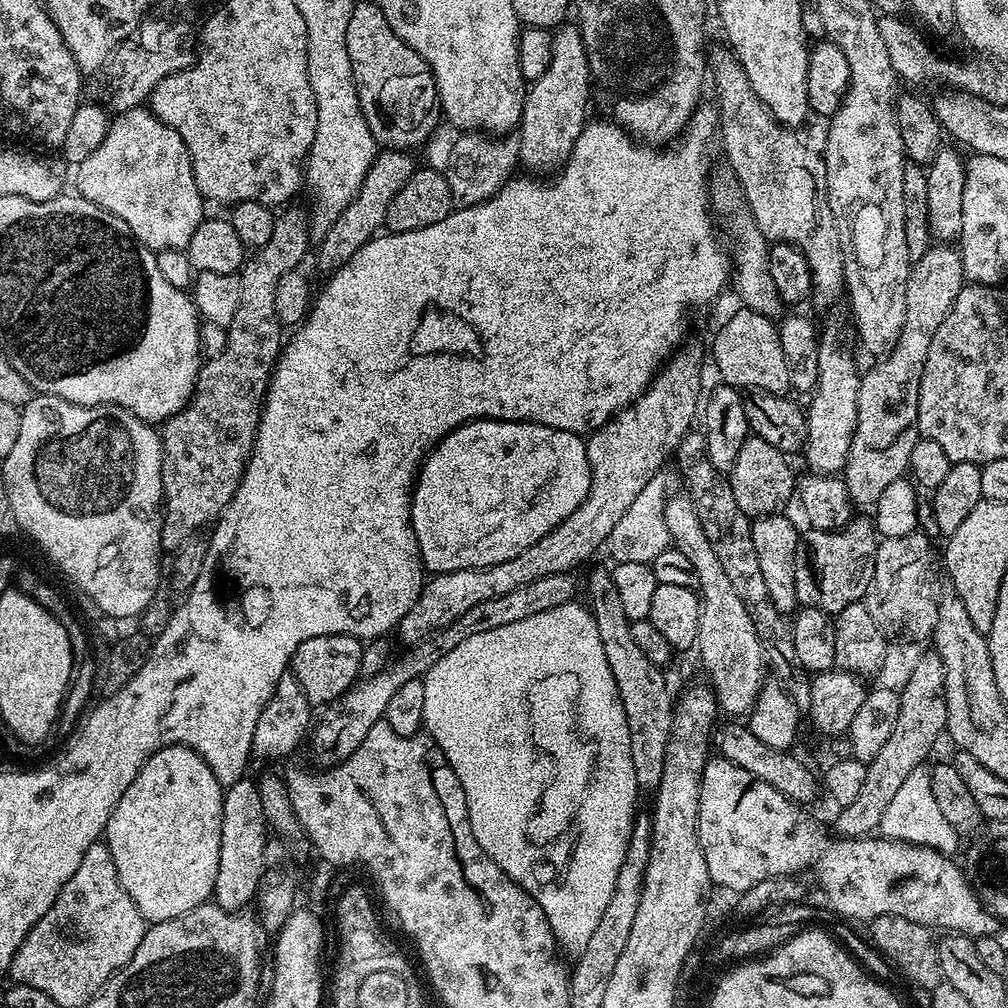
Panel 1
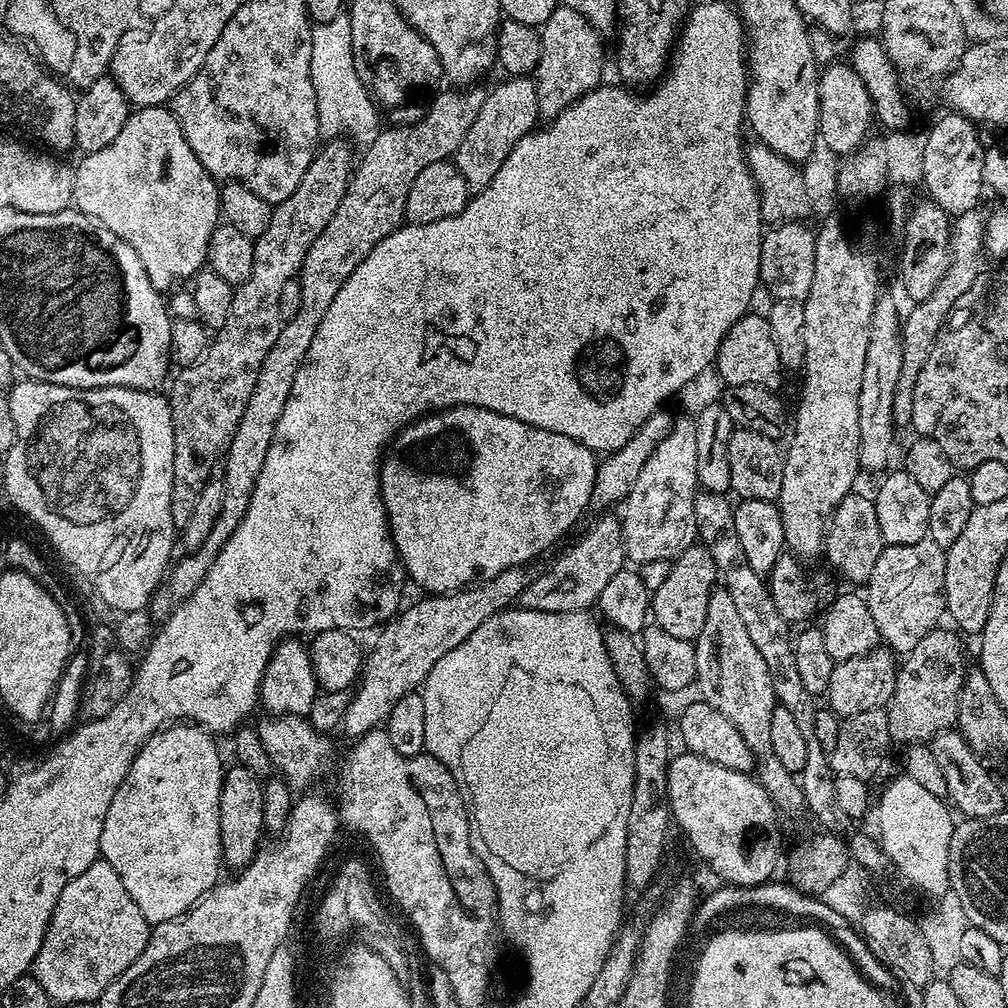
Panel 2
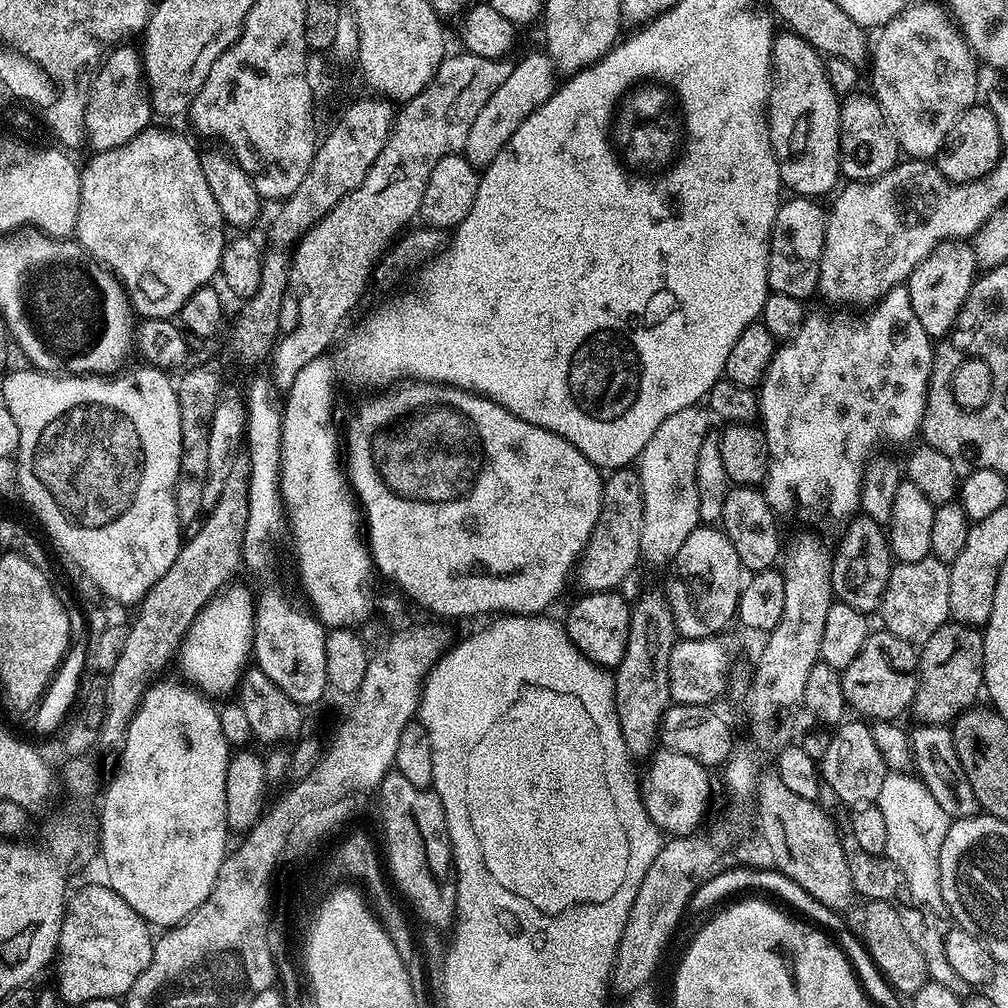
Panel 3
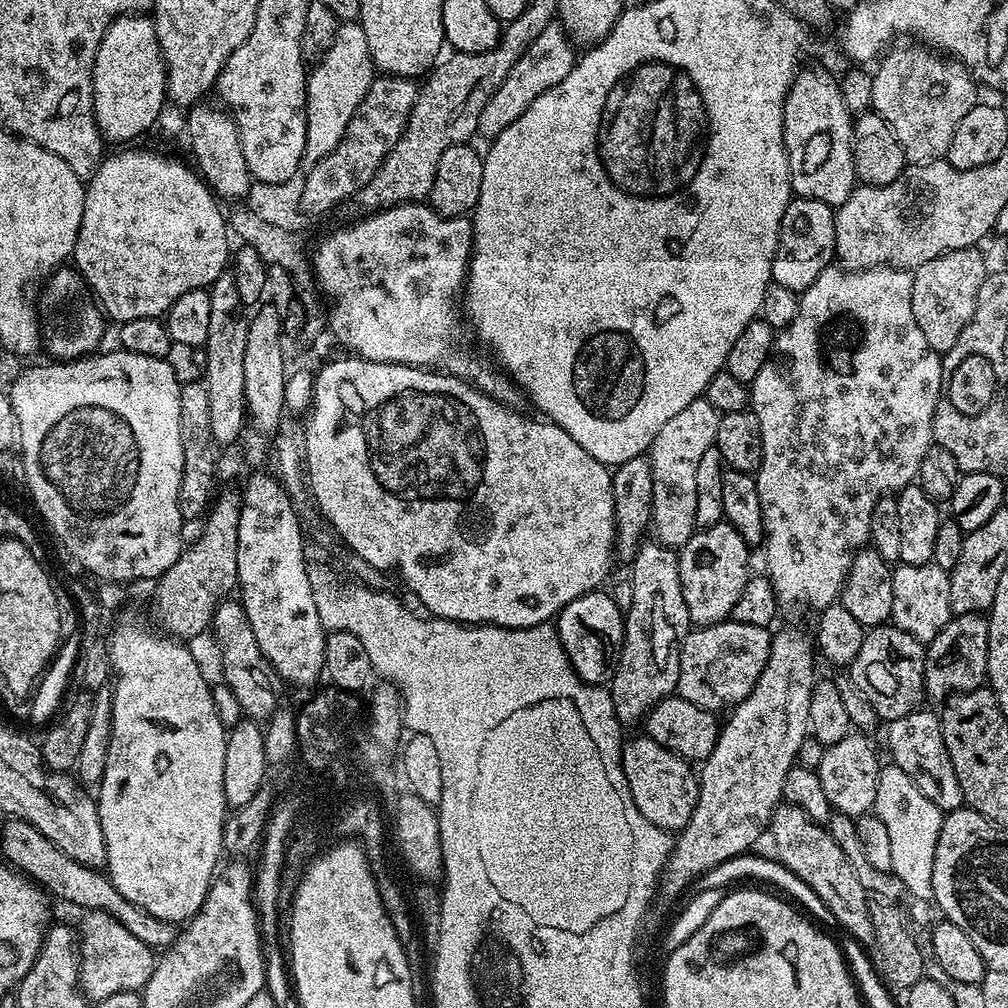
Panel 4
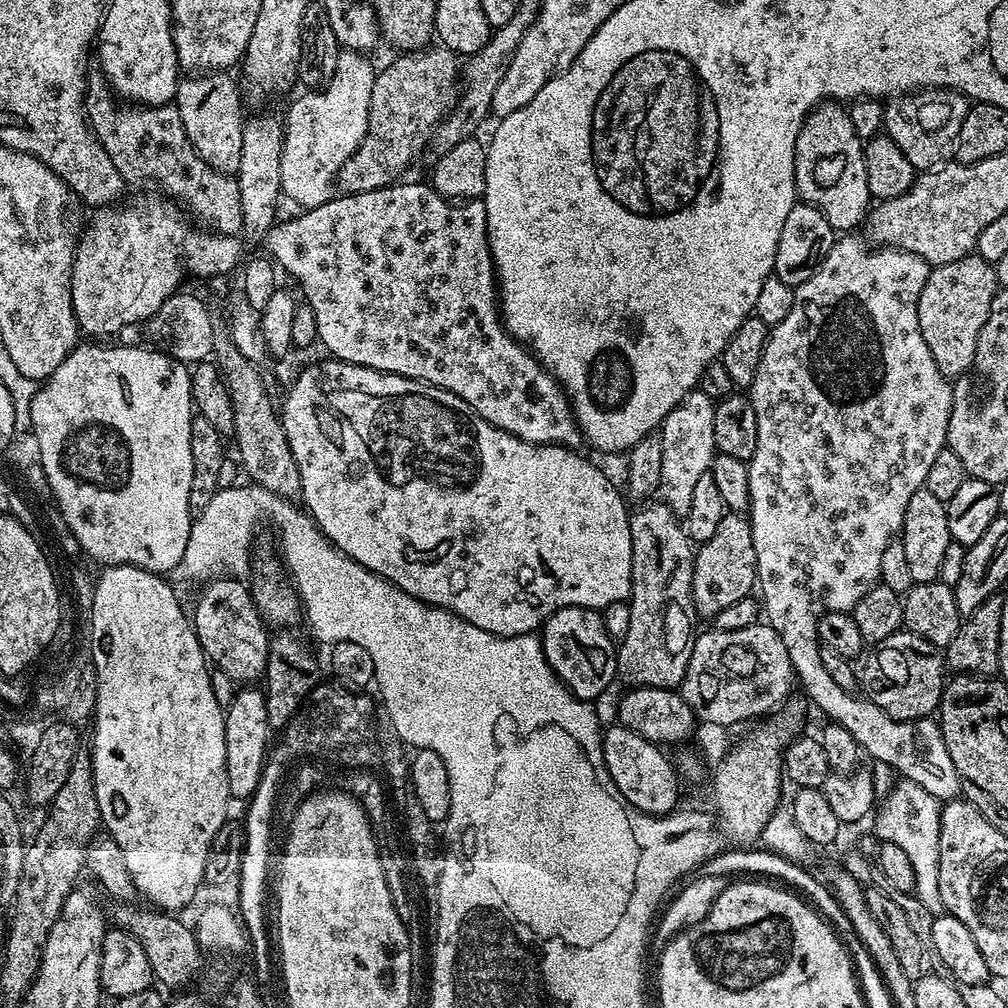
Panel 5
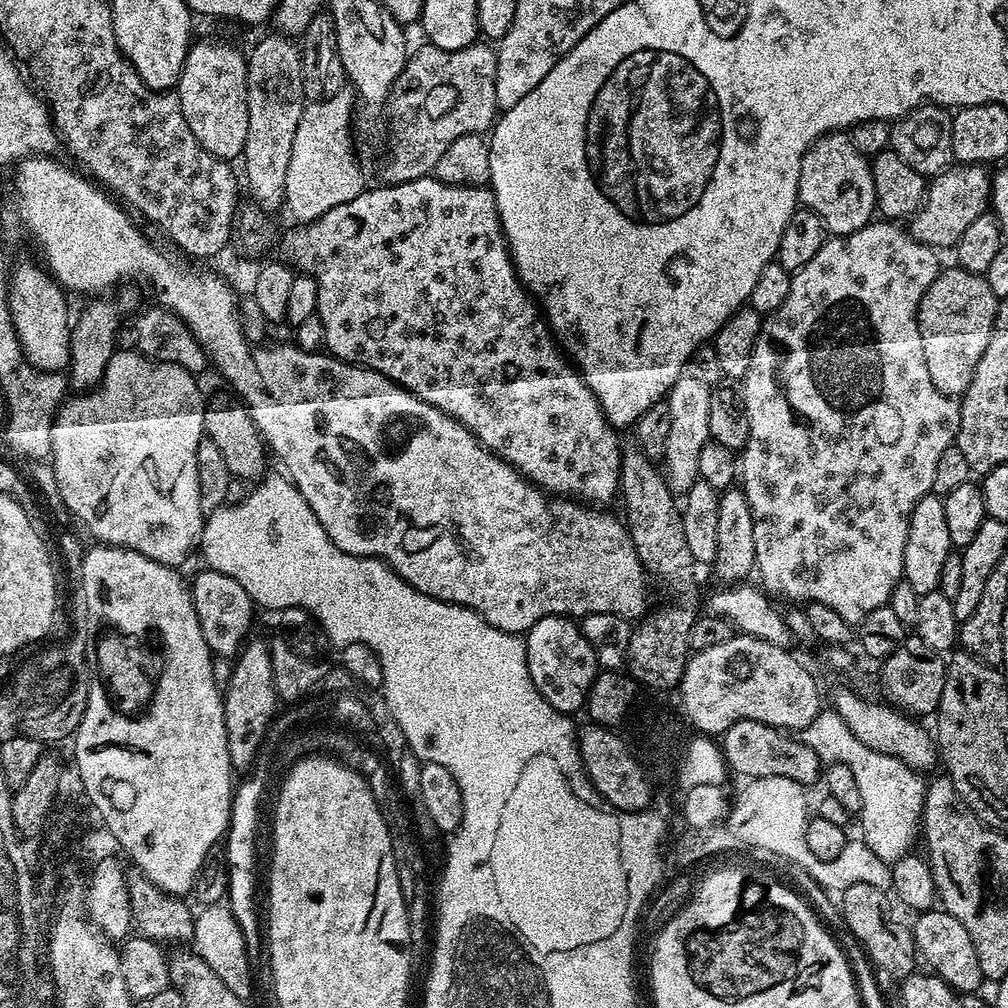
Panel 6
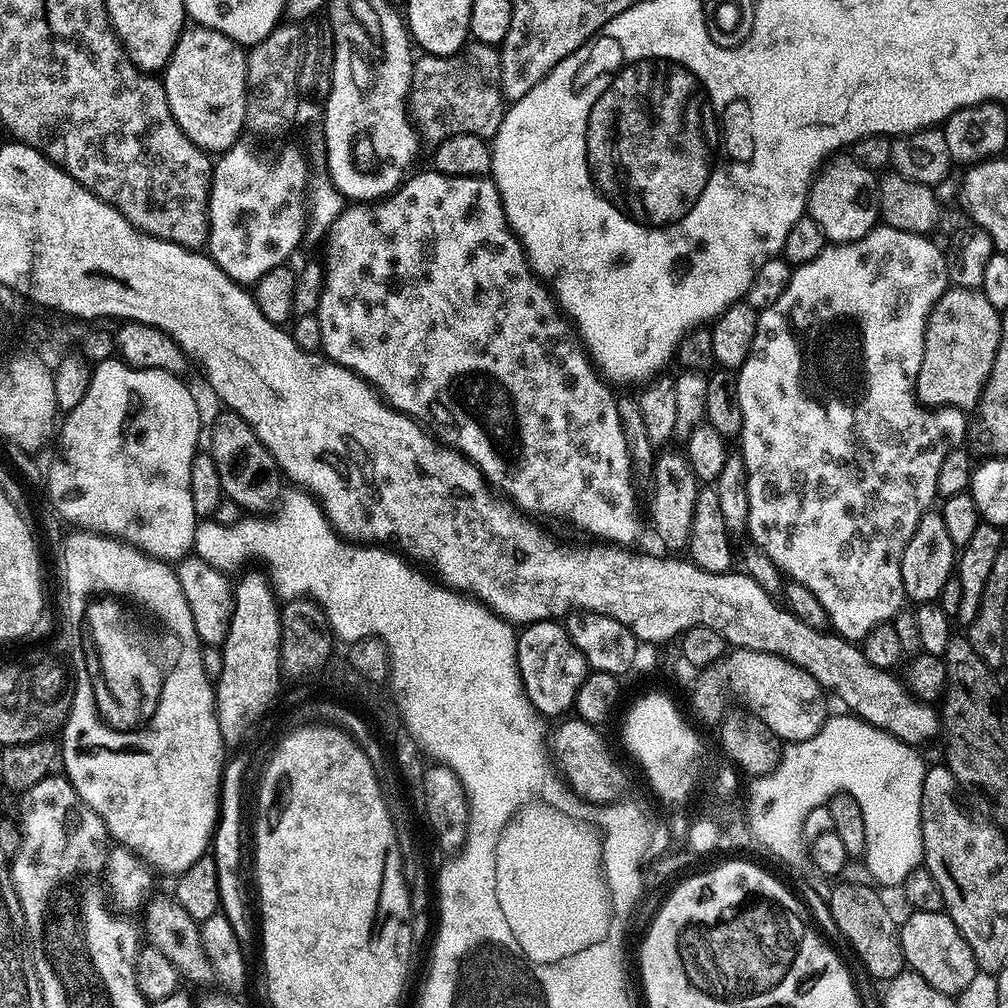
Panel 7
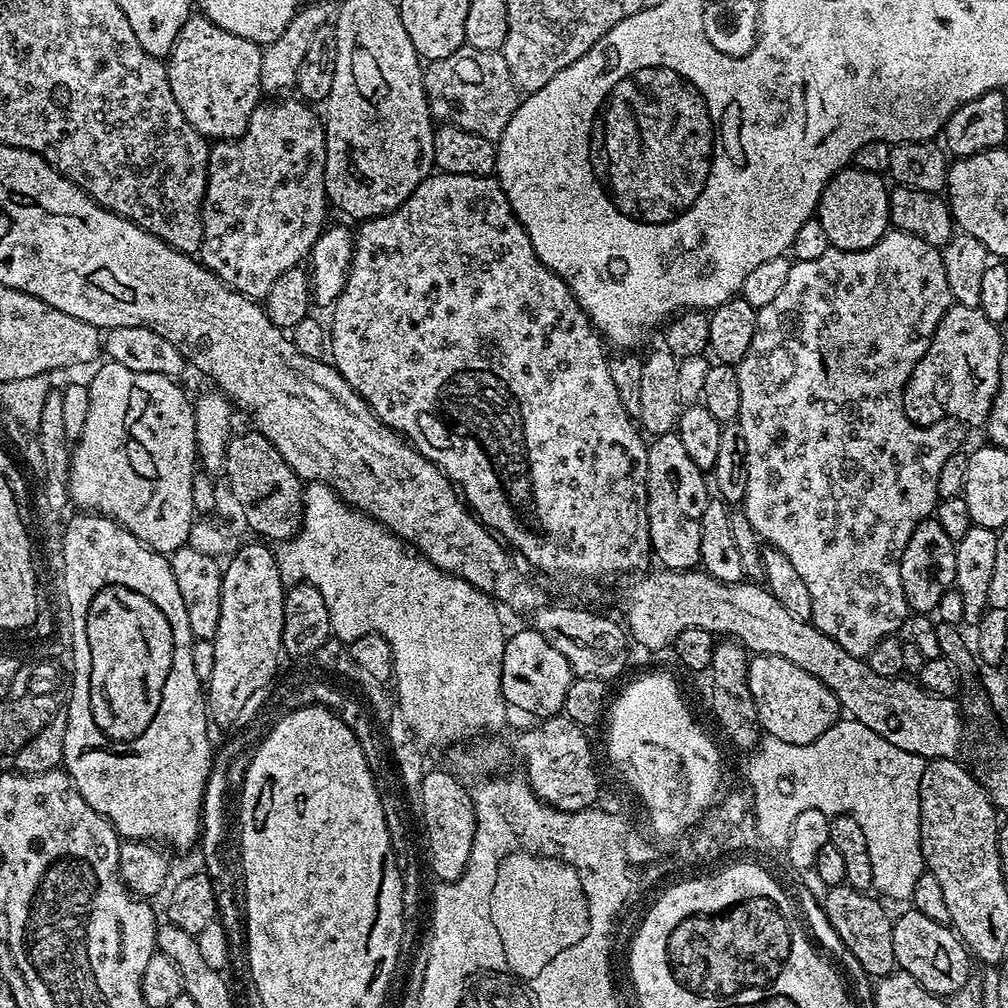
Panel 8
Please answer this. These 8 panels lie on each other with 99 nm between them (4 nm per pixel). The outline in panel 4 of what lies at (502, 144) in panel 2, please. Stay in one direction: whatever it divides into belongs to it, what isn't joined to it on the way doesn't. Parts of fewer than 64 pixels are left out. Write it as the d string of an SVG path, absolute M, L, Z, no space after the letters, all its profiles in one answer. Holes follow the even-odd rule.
M554 22L546 26L546 30L542 30L542 34L538 34L538 39L530 45L530 50L526 50L526 54L522 54L522 58L514 62L510 74L506 74L502 86L494 90L490 102L486 102L482 115L478 117L477 133L481 137L484 135L488 136L487 138L494 138L502 134L502 130L506 130L510 122L522 118L522 114L526 114L526 106L530 106L530 102L534 102L538 94L546 94L550 86L562 82L562 78L570 74L578 59L577 53L572 53L572 48L574 49L573 41L568 39L567 32L559 23Z

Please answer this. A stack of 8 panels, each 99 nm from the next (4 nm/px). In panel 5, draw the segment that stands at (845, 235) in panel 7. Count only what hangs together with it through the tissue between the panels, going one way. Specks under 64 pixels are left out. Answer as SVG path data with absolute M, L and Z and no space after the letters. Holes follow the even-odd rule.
M821 102L808 113L807 118L802 122L802 128L798 130L798 138L796 139L796 145L794 146L794 174L796 175L797 197L799 197L801 201L816 205L817 210L826 218L826 222L830 222L830 226L833 230L840 234L848 234L853 230L856 230L856 227L858 227L859 224L861 227L862 214L867 213L870 208L870 197L868 194L868 187L866 186L866 162L862 155L862 141L860 135L854 130L854 126L850 122L847 107L841 106L836 102Z

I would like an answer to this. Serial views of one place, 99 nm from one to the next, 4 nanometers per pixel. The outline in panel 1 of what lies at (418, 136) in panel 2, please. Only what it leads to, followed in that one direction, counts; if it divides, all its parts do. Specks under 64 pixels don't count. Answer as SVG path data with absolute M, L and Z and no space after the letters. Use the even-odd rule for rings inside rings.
M380 150L377 151L370 170L366 170L366 178L358 190L358 194L342 210L342 214L330 226L330 230L319 241L320 264L327 270L341 268L357 250L371 240L385 227L384 219L390 202L394 202L394 194L406 186L406 182L416 171L417 161L411 160L409 153L404 150Z

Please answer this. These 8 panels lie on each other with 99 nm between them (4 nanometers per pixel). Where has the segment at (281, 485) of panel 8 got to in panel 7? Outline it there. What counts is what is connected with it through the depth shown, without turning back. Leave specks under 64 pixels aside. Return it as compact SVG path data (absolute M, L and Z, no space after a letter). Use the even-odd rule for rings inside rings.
M220 410L220 413L217 414L216 421L212 424L210 451L214 462L218 466L218 476L222 478L222 490L229 501L233 500L240 508L248 508L244 510L252 514L258 514L269 509L266 507L277 501L282 492L282 487L280 488L280 480L282 481L280 467L277 466L276 459L270 454L267 446L258 438L258 434L237 412Z

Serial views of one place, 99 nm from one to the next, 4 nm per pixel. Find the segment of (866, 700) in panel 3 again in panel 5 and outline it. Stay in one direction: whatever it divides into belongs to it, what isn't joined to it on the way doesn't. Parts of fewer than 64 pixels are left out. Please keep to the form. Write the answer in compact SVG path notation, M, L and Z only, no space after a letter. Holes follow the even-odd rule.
M907 630L895 632L875 645L863 660L864 669L858 672L859 687L864 687L863 695L890 718L922 720L939 709L946 683L946 661L941 649L926 642L926 638Z

